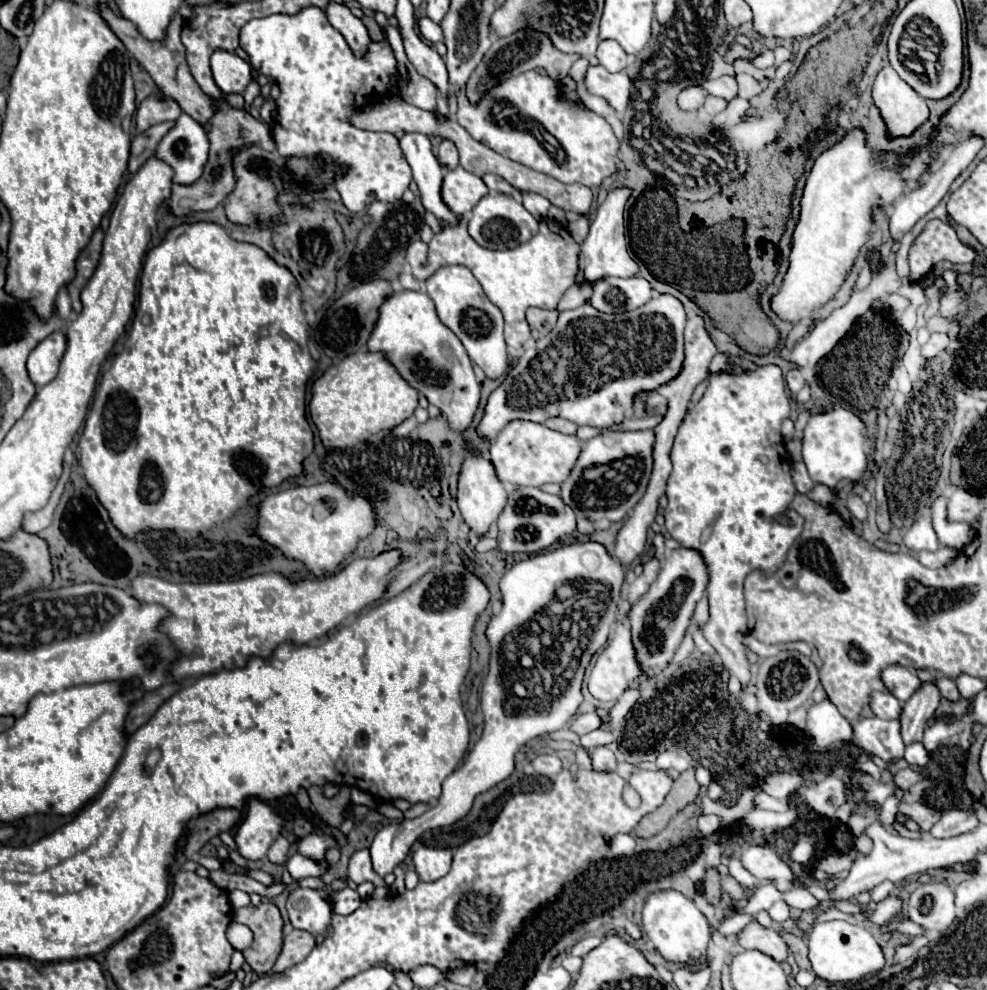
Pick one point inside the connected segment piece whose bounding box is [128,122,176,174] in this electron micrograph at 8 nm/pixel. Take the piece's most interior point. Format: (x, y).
(144, 145)

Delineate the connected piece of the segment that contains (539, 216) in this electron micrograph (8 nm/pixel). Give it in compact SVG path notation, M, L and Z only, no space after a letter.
M524 194L522 202L524 202L524 208L526 208L536 220L544 220L544 218L548 216L550 202L548 202L544 196L538 196L538 194Z

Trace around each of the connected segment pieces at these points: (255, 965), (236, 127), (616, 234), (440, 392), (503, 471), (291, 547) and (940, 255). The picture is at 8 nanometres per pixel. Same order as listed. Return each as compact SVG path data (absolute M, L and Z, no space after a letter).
M272 902L246 906L234 910L234 922L246 924L254 932L254 942L244 950L246 962L256 974L268 974L280 956L280 942L284 942L284 920Z
M224 102L220 106L220 110L214 114L210 126L206 126L206 132L210 138L210 158L208 158L208 164L204 168L202 178L192 186L180 186L180 184L172 186L168 210L176 218L186 218L192 212L210 212L224 200L224 196L234 188L234 182L236 182L234 172L232 172L232 162L230 162L232 152L236 148L240 148L244 144L258 144L264 150L274 150L274 138L272 138L268 124L262 124L256 118L252 118L248 112L234 110Z
M612 188L608 192L608 198L604 200L604 204L598 208L598 216L596 220L590 224L590 234L582 244L582 252L580 252L580 272L582 278L588 282L596 282L600 278L608 278L608 276L618 276L618 278L628 278L628 276L636 276L638 274L638 262L632 258L630 254L630 240L628 240L628 228L626 228L626 202L630 198L628 188Z
M412 290L394 292L380 306L380 318L368 340L368 348L384 352L402 378L424 394L430 404L440 408L454 432L464 432L472 424L480 404L480 384L462 342L440 322L428 294Z
M512 420L490 444L490 460L502 482L512 486L544 486L548 482L564 482L580 456L582 444L576 436L550 430L544 424Z
M336 484L298 486L268 496L260 506L258 534L264 542L280 548L288 558L300 560L316 576L336 572L338 564L350 556L356 542L374 530L372 506L362 496L352 496Z
M932 220L910 252L910 280L918 282L940 260L952 262L954 242L960 242L946 222Z

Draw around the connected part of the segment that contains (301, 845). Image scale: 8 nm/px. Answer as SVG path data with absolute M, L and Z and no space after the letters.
M308 834L298 840L298 852L314 860L318 860L318 856L324 856L330 846L336 846L336 840L326 834Z

